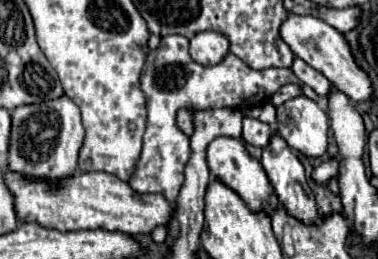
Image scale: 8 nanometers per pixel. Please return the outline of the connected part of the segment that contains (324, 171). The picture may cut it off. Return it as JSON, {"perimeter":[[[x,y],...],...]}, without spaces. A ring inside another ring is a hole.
{"perimeter":[[[336,156],[331,158],[314,168],[312,179],[316,182],[326,182],[330,178],[336,177],[338,175],[339,166],[339,157]]]}

